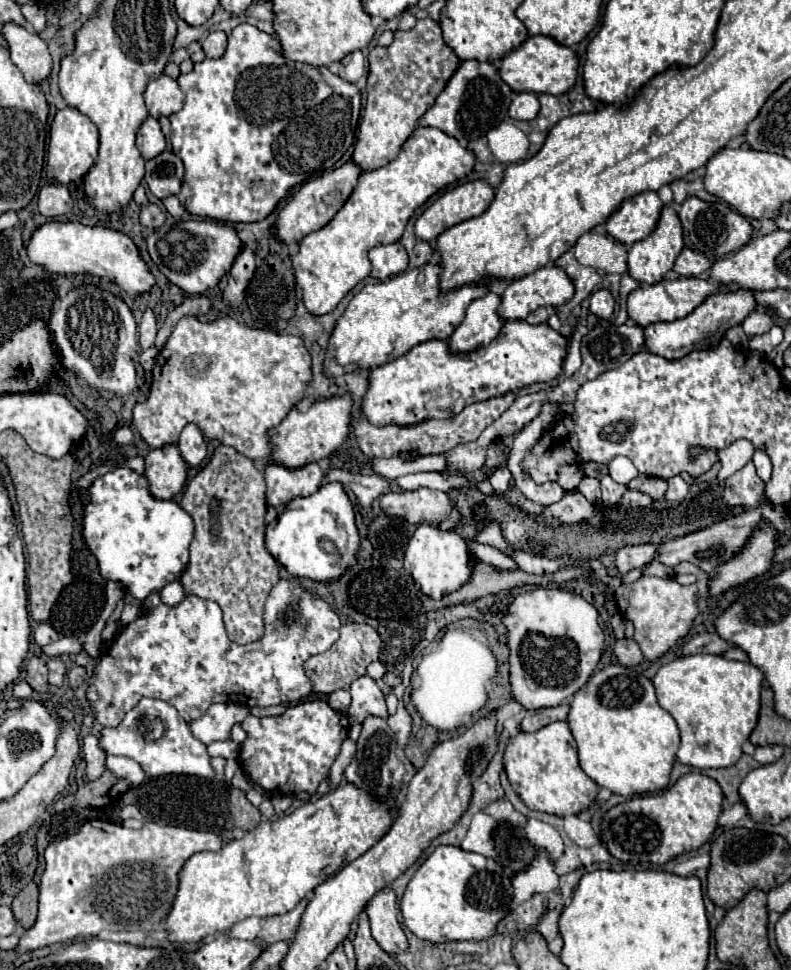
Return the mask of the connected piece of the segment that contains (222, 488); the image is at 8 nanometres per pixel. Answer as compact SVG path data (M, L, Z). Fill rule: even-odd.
M218 446L212 460L202 468L184 490L180 506L194 520L194 540L190 544L190 562L180 576L180 584L186 594L208 598L220 604L224 612L224 624L228 638L238 644L254 642L262 636L262 608L270 588L280 580L280 566L266 550L266 482L264 474L254 462L234 448Z

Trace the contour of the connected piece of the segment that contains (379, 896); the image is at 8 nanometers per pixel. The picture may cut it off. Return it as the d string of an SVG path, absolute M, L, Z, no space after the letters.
M384 888L376 892L368 900L364 912L368 914L372 936L380 944L382 950L386 950L388 954L398 954L408 948L406 936L398 922L398 902L392 888L390 890Z

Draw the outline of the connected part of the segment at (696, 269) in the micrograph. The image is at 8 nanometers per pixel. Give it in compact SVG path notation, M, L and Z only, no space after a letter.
M684 248L680 252L680 256L676 258L672 270L676 274L680 274L680 276L700 276L702 272L706 272L710 268L712 262L714 262L712 258L706 258L702 254L696 254L690 248Z

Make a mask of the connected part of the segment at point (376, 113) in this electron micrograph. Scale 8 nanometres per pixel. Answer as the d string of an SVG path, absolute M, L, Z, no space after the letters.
M424 18L418 20L412 30L396 30L390 46L376 46L370 50L368 62L366 108L352 154L352 162L360 166L362 172L378 170L398 156L400 146L414 132L418 118L430 108L430 104L434 104L438 92L442 92L446 80L460 64L460 58L444 44L438 22Z

